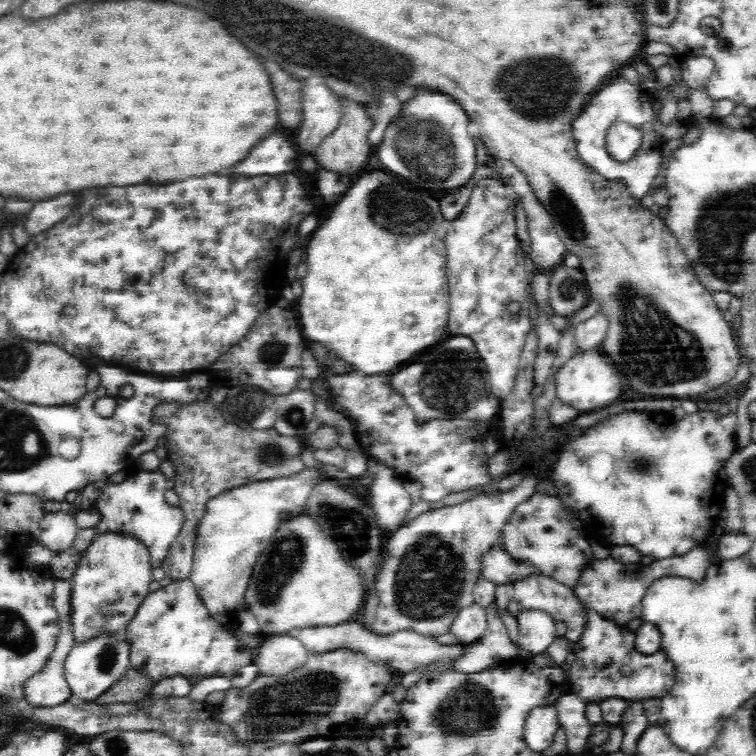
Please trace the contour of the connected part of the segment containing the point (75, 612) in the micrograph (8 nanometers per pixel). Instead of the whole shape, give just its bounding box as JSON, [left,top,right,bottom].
[70,532,154,643]

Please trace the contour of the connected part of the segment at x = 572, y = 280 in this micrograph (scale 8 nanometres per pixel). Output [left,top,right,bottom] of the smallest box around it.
[549,265,589,319]

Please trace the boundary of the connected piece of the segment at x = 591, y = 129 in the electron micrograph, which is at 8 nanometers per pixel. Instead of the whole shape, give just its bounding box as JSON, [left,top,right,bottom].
[572,77,662,199]

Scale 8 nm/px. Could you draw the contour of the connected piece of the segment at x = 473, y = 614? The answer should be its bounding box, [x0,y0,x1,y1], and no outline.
[449,603,487,644]

